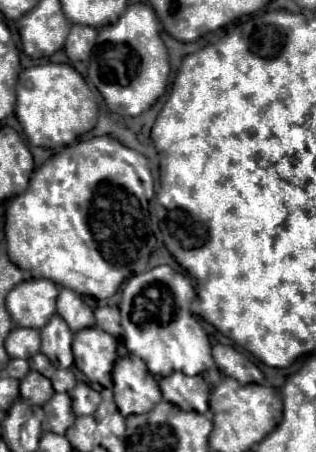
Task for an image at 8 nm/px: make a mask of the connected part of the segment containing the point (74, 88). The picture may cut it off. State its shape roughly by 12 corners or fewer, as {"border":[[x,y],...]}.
{"border":[[70,65],[18,77],[16,117],[30,145],[66,147],[98,105]]}

